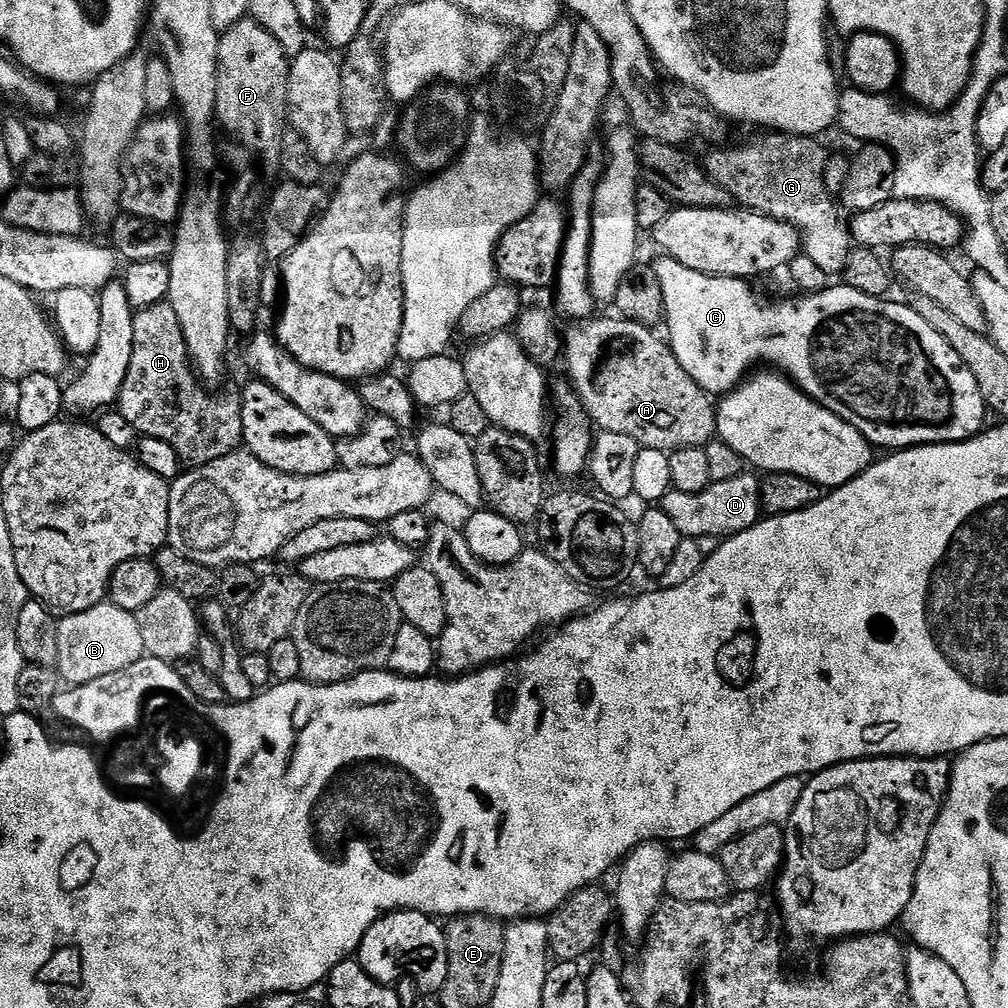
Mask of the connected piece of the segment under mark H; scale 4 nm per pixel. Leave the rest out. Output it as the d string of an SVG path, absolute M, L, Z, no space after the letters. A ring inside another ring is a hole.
M166 302L139 309L133 318L134 342L129 372L118 399L120 416L141 437L168 442L188 466L226 458L244 444L241 401L211 396L196 375L178 326L178 314Z

